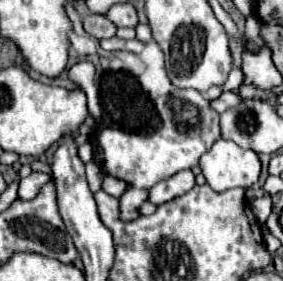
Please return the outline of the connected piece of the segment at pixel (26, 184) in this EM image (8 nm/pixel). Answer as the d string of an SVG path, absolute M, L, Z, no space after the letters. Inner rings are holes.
M31 173L29 177L19 181L19 197L21 199L33 199L41 191L41 187L49 181L51 181L51 177L47 173Z

